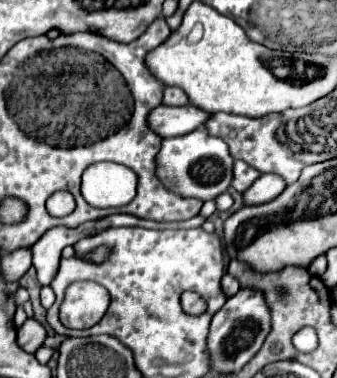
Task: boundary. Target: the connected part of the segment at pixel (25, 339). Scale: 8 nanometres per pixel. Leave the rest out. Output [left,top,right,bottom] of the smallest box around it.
[16,318,46,352]

